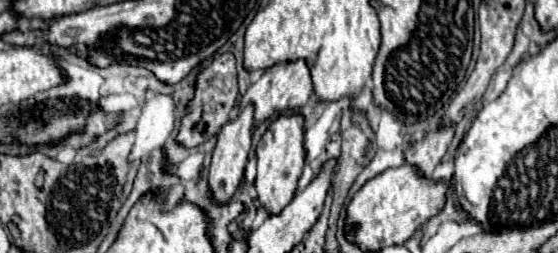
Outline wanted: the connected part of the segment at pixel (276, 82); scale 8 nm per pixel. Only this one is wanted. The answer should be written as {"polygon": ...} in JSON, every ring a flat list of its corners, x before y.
{"polygon":[[283,61,283,63,269,67,261,75,261,79,255,81,247,89,247,93,243,95,243,99,239,103,239,109,243,109,247,103,255,103,255,123,261,123,277,111,299,109,301,105,305,105,311,99,313,99,313,83,311,83,309,67,305,65,305,61]]}

